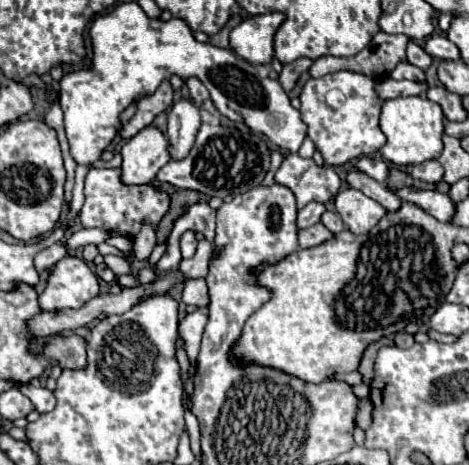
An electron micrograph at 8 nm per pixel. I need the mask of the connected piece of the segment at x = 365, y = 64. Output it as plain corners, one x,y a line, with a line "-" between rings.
377,33
371,43
353,57
319,57
311,69
311,77
323,77
335,71
355,71
371,75
373,79
387,79
397,63
405,61
405,47
409,39
405,35

